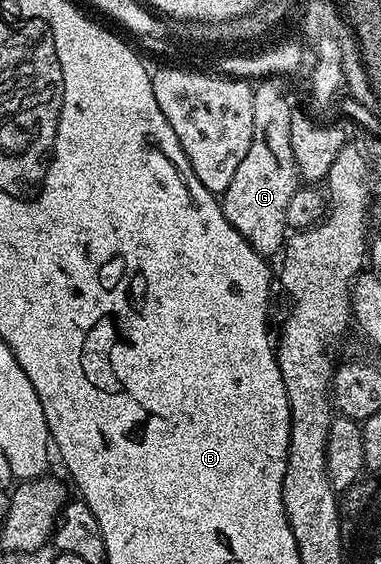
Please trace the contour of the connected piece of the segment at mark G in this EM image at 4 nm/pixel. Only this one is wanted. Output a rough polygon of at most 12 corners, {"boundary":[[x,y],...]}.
{"boundary":[[254,85],[252,147],[220,194],[224,219],[263,255],[288,236],[300,188],[292,106]]}

